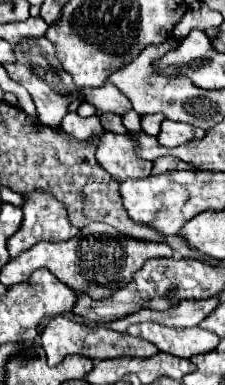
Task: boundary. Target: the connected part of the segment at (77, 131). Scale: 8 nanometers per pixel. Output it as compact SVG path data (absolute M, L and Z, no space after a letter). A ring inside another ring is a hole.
M69 112L65 118L63 118L63 124L61 124L63 132L77 138L77 140L87 140L95 134L103 134L103 126L99 122L97 116L89 116L89 118L81 118L77 112Z

